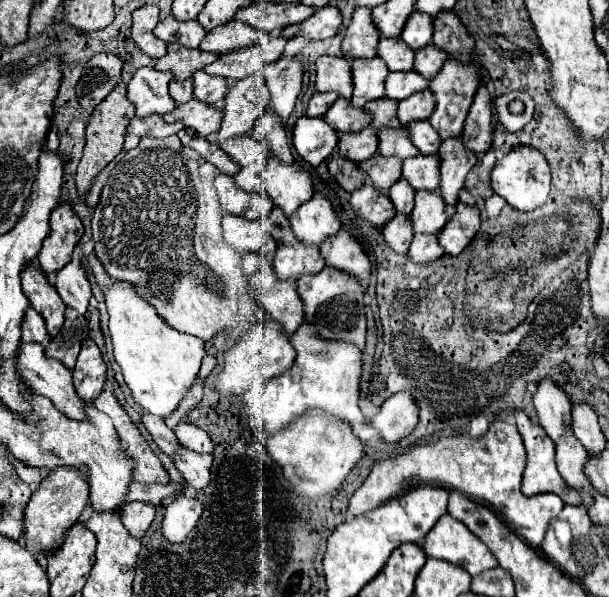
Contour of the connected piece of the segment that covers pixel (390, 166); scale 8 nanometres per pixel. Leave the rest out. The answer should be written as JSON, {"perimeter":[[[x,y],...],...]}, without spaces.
{"perimeter":[[[374,153],[374,157],[360,163],[360,169],[364,169],[364,173],[372,179],[372,185],[376,185],[376,189],[380,189],[382,193],[388,193],[392,183],[402,173],[402,159]]]}

